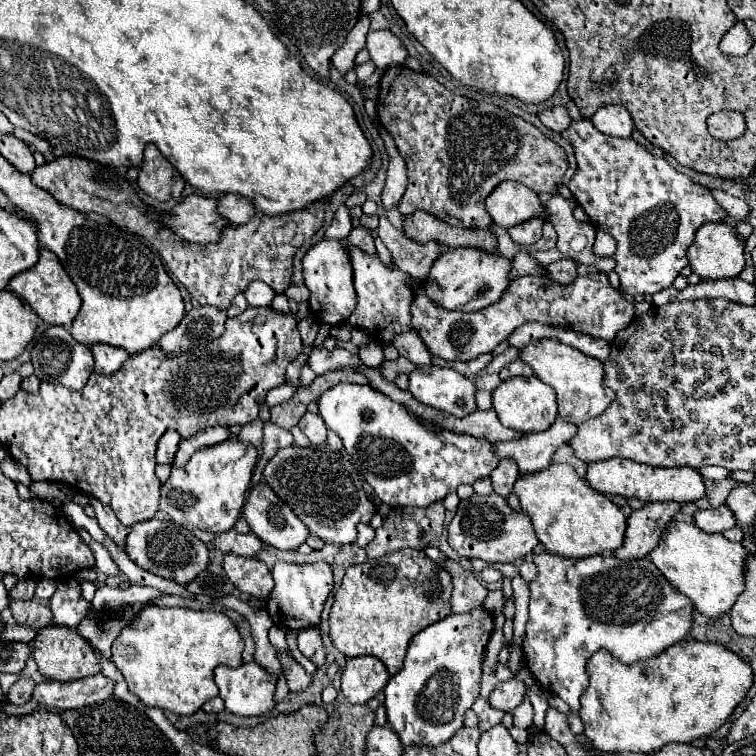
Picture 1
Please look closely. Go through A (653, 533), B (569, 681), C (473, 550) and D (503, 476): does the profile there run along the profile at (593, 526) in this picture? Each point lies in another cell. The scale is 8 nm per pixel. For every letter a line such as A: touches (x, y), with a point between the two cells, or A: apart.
A: touches (623, 536)
B: touches (577, 557)
C: touches (531, 524)
D: touches (515, 482)

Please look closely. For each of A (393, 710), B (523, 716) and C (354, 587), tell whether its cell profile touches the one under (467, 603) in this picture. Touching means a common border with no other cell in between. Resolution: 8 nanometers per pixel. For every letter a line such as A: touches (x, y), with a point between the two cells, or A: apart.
A: touches (466, 612)
B: apart
C: touches (451, 585)

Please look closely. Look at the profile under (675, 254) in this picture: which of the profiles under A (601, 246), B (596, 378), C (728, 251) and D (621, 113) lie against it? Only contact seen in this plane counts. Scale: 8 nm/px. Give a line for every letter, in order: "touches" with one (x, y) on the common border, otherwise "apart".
A: touches (611, 237)
B: apart
C: touches (694, 238)
D: touches (607, 134)

